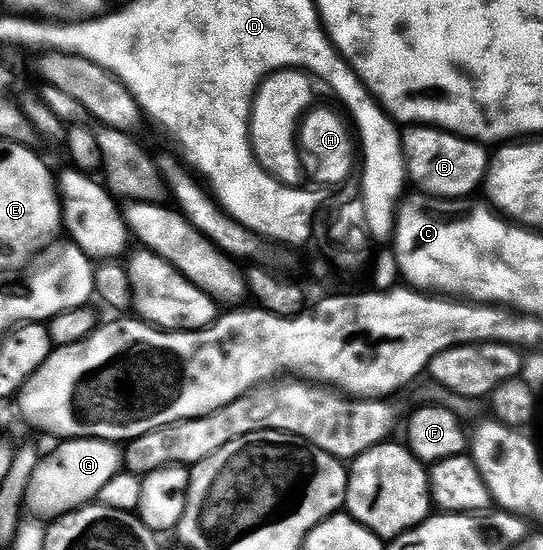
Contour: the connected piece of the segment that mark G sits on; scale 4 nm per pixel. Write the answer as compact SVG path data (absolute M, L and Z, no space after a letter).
M77 437L60 440L56 445L59 446L48 457L40 460L29 481L25 513L39 523L58 521L67 513L92 504L101 487L105 487L105 483L117 476L125 465L124 450L114 441Z

